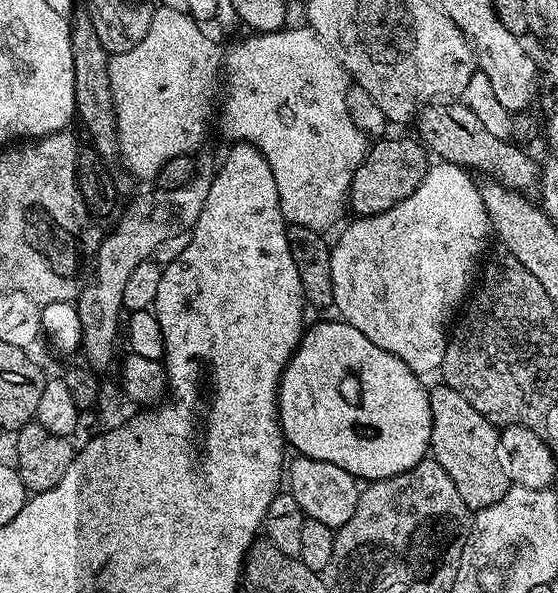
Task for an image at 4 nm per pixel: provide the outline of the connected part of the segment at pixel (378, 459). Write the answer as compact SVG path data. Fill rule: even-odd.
M334 320L335 322L319 322L316 326L308 325L304 329L303 337L299 339L299 347L293 352L293 356L287 361L287 366L283 370L282 376L279 378L279 427L283 429L283 437L286 445L295 449L296 455L312 458L313 460L329 460L329 464L337 464L337 468L345 468L345 472L349 472L357 480L374 480L377 478L388 478L389 476L397 476L401 472L405 472L409 468L413 468L413 464L417 464L421 459L428 457L429 447L431 445L431 413L429 412L429 390L425 385L424 379L420 375L412 372L409 367L401 361L397 356L393 356L393 352L385 352L385 348L377 348L377 344L373 344L373 340L369 340L369 336L365 336L365 332L357 332L357 328L353 328L348 322L342 320Z

